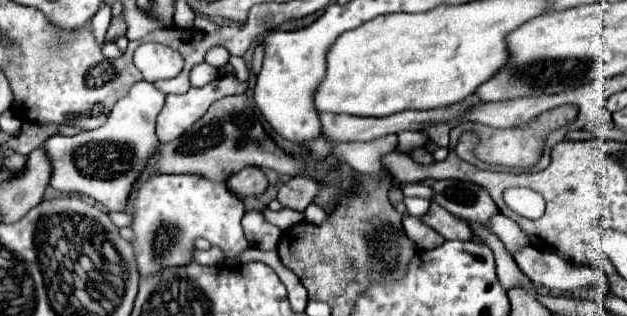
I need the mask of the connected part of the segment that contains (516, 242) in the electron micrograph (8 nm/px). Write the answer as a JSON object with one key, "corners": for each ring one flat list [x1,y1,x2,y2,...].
{"corners":[[498,212,490,220,491,230,504,242,506,250,514,256,514,250,520,250,524,246,529,245,529,240,524,230,520,226,516,226,516,222]]}

